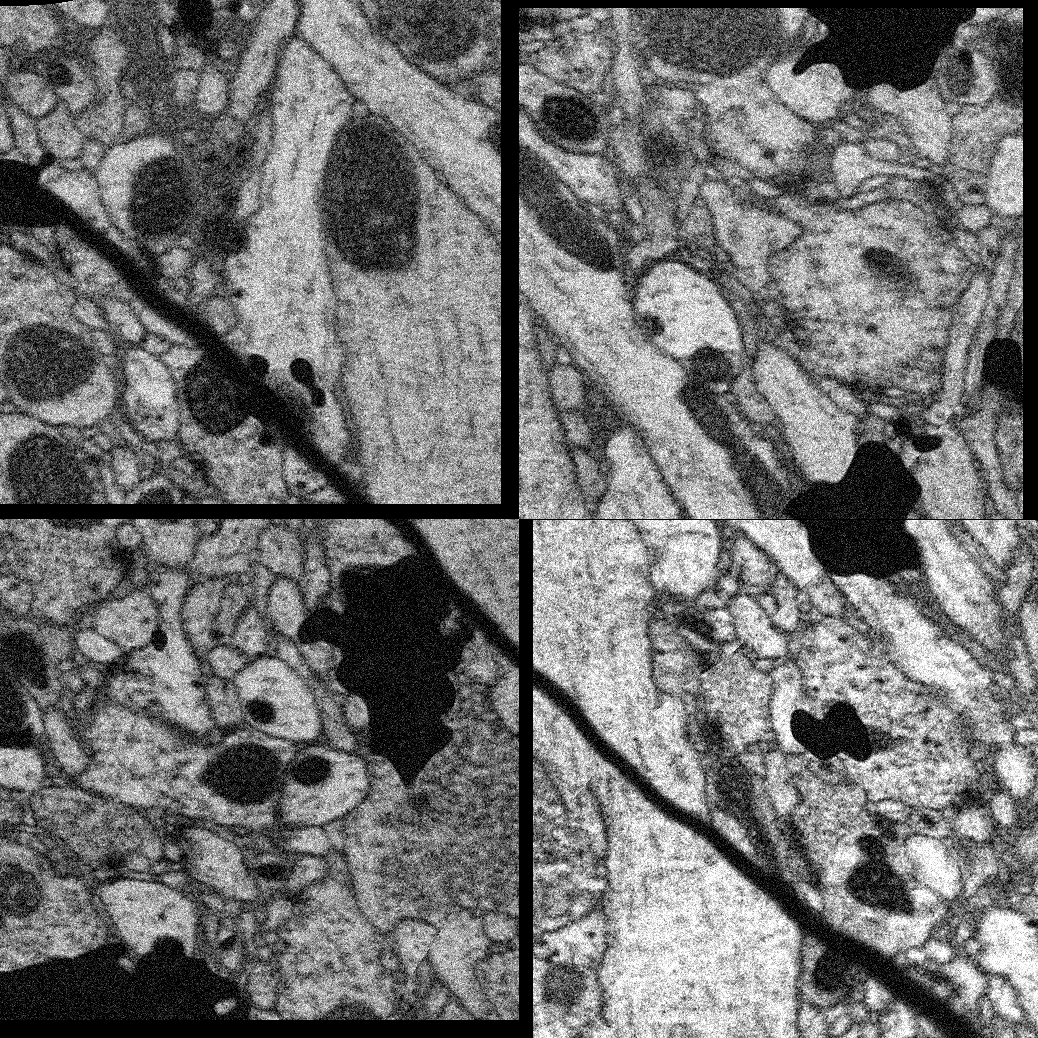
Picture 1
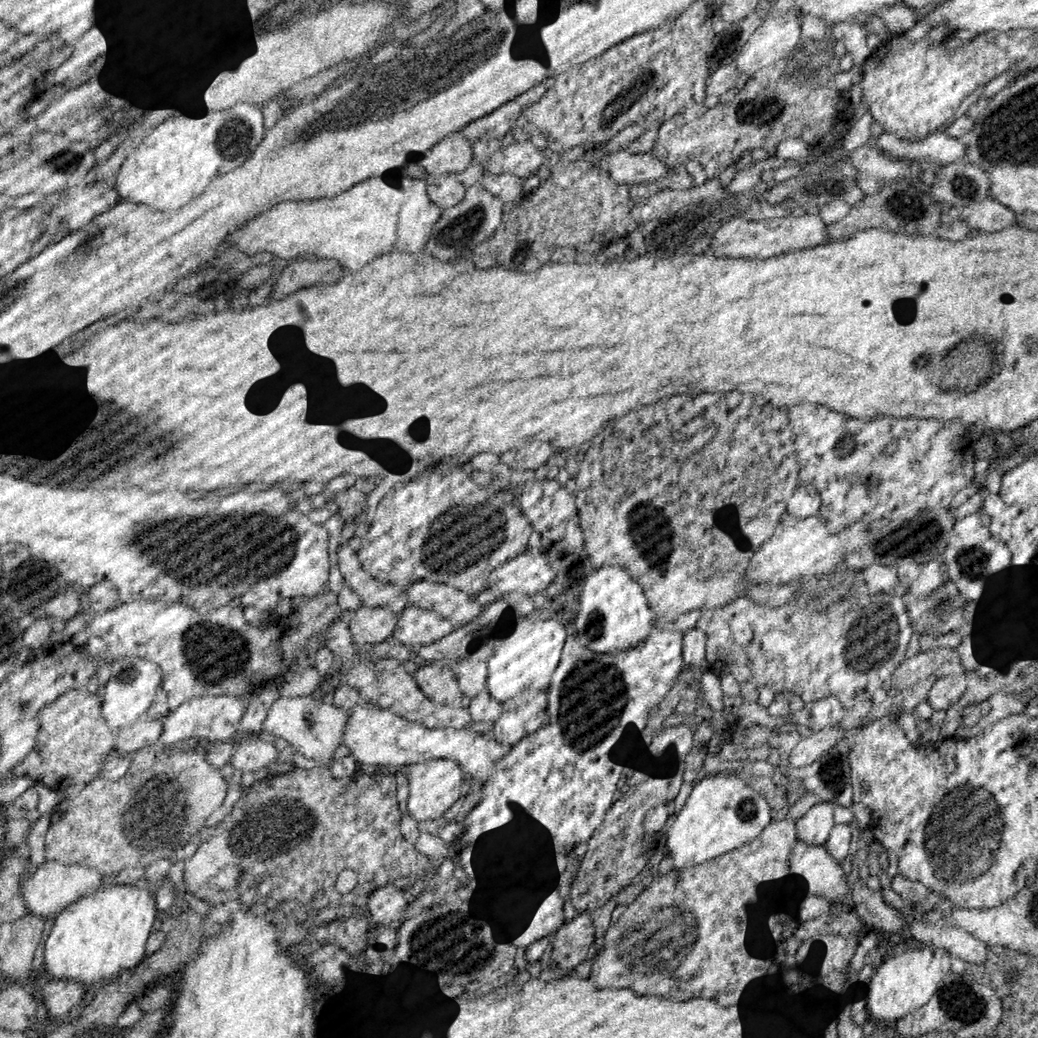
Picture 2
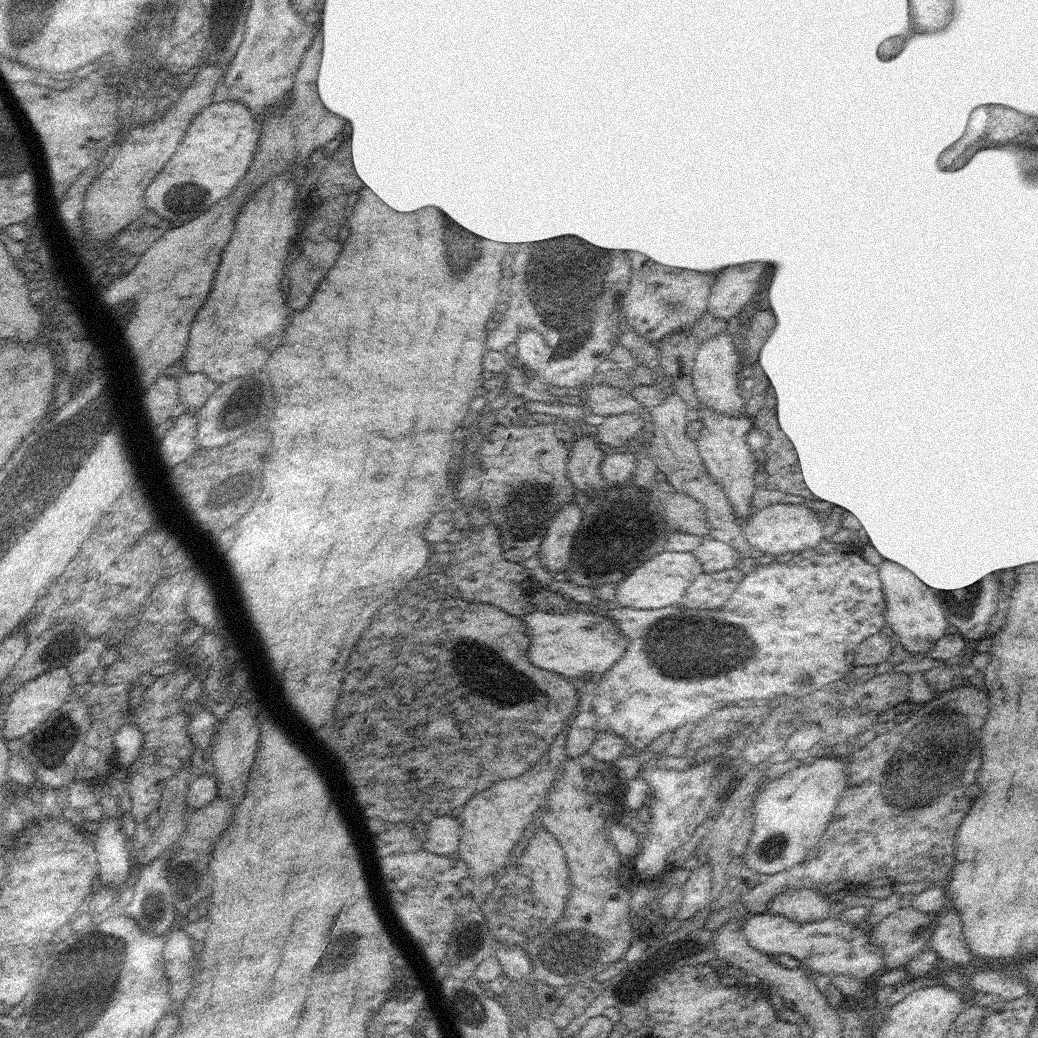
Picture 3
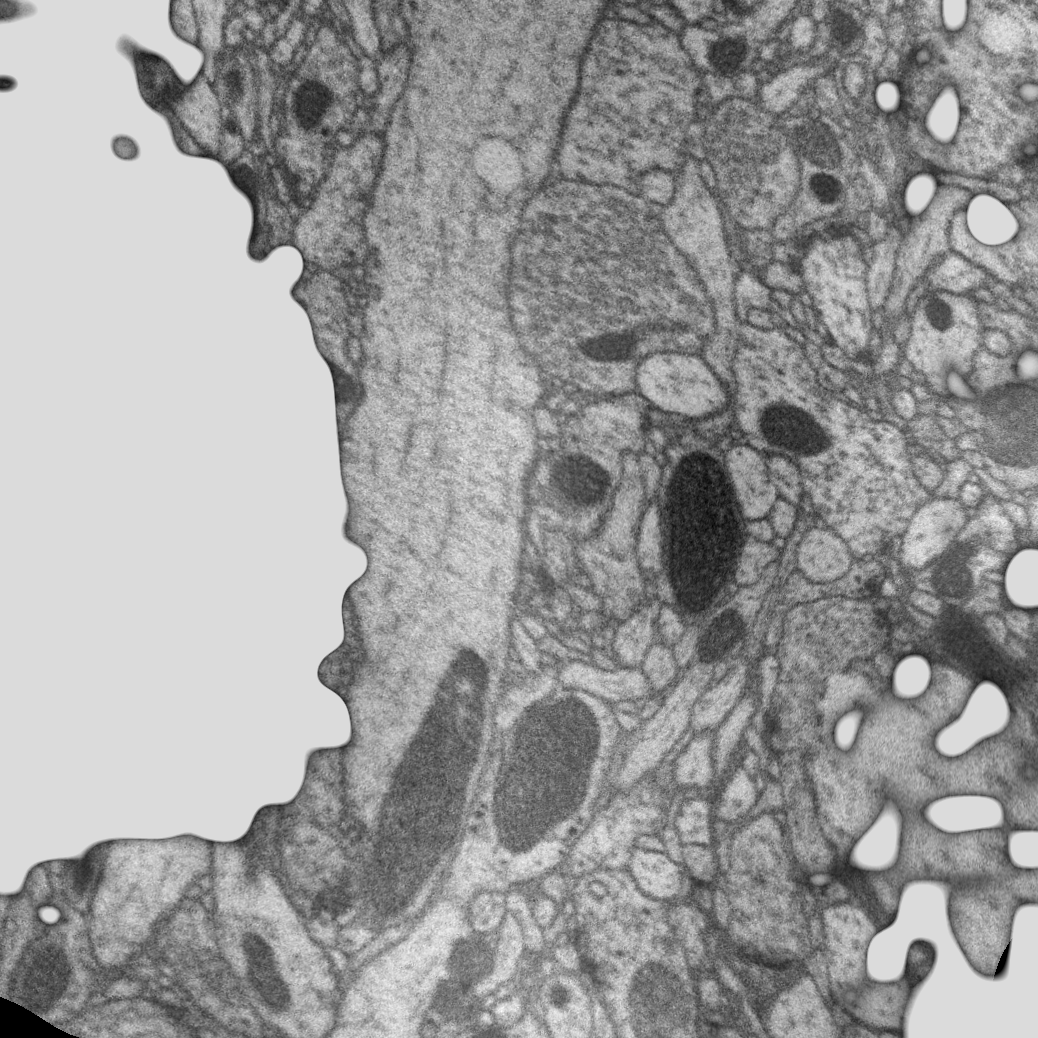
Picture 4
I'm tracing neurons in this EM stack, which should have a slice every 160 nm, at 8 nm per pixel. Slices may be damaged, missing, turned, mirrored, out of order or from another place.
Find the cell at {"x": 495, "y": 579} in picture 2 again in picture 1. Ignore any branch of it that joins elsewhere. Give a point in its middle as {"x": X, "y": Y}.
{"x": 359, "y": 712}

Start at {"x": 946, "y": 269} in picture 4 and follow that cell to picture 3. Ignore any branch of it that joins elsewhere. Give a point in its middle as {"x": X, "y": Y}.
{"x": 804, "y": 907}

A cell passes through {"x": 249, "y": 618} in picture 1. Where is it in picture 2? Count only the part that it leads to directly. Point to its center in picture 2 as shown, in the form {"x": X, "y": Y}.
{"x": 471, "y": 674}

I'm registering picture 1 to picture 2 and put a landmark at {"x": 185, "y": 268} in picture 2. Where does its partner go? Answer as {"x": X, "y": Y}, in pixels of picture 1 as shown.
{"x": 570, "y": 342}

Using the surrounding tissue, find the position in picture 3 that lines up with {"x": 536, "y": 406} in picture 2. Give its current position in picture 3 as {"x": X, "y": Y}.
{"x": 391, "y": 521}

